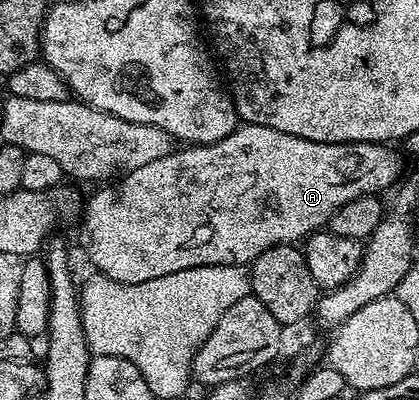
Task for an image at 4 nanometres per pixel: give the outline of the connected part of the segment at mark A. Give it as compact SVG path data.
M238 124L236 131L210 145L191 145L178 148L172 153L163 155L163 159L154 159L151 163L125 174L124 177L105 183L93 198L86 200L79 218L81 225L81 245L94 265L96 272L102 277L109 277L121 285L147 283L147 279L159 279L159 275L171 275L175 271L183 271L200 265L244 265L248 266L263 251L276 245L292 245L304 242L311 233L328 226L331 215L339 211L347 203L360 197L371 197L384 194L384 189L392 190L402 180L401 157L396 148L385 143L315 143L307 139L299 139L295 135L287 135L283 131L275 131L271 127Z

